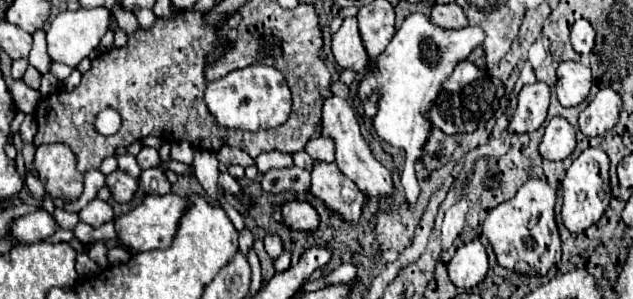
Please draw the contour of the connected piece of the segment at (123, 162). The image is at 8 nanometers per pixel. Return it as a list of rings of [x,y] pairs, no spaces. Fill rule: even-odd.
[[[130,153],[118,157],[118,167],[120,167],[120,169],[126,169],[126,171],[128,171],[130,175],[134,175],[134,177],[138,177],[138,173],[140,173],[140,167],[136,165],[136,157],[130,155]]]

